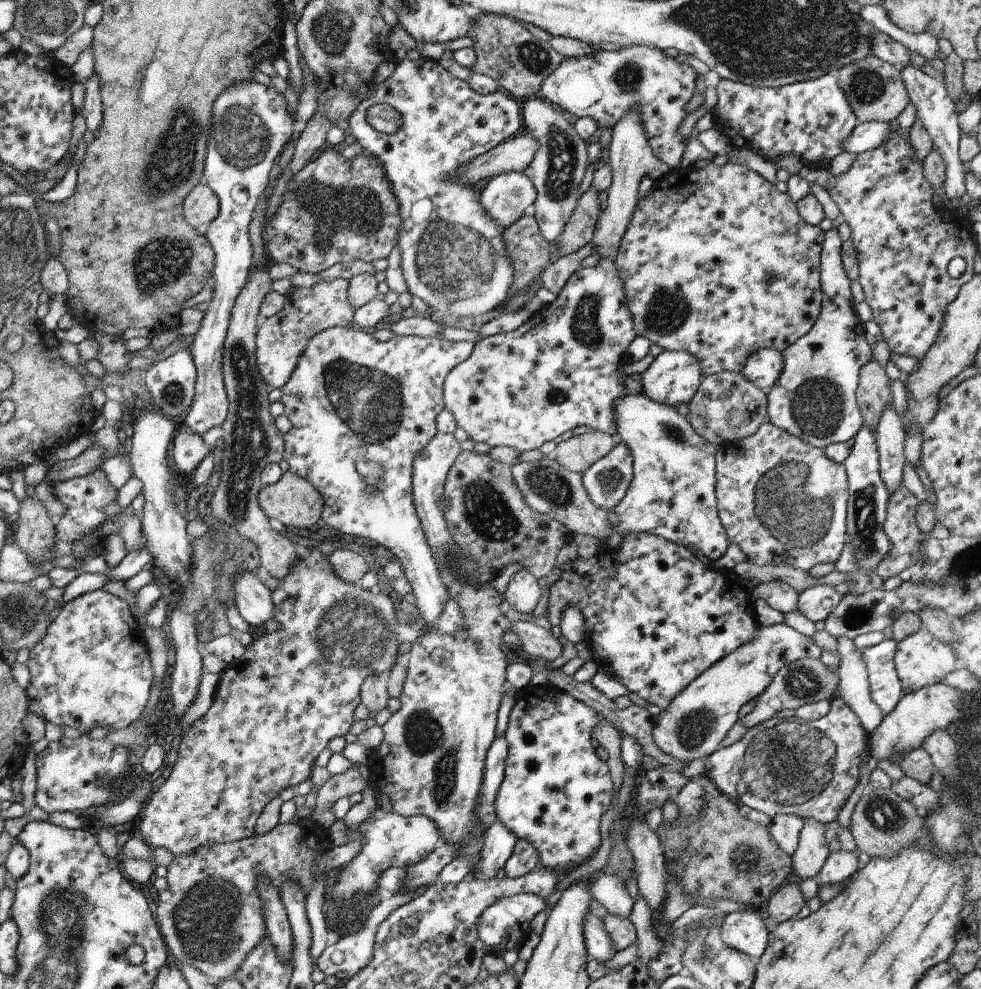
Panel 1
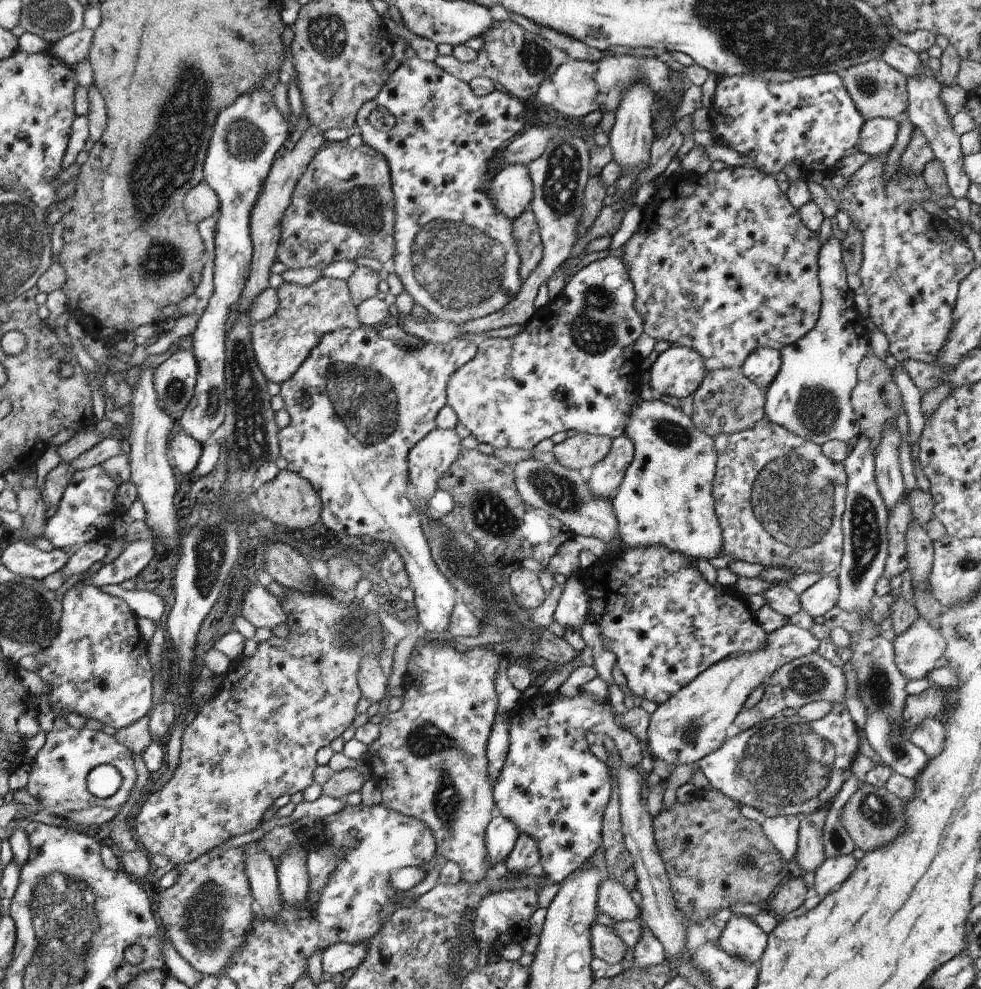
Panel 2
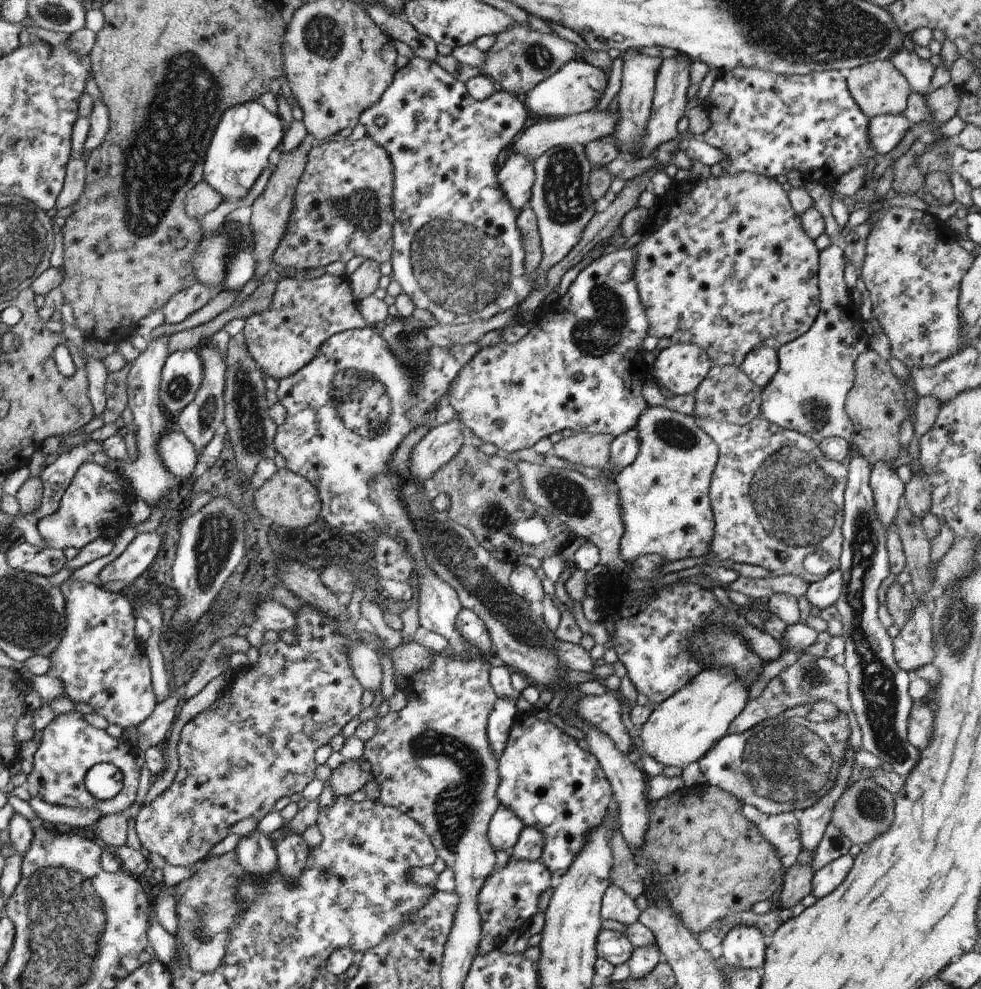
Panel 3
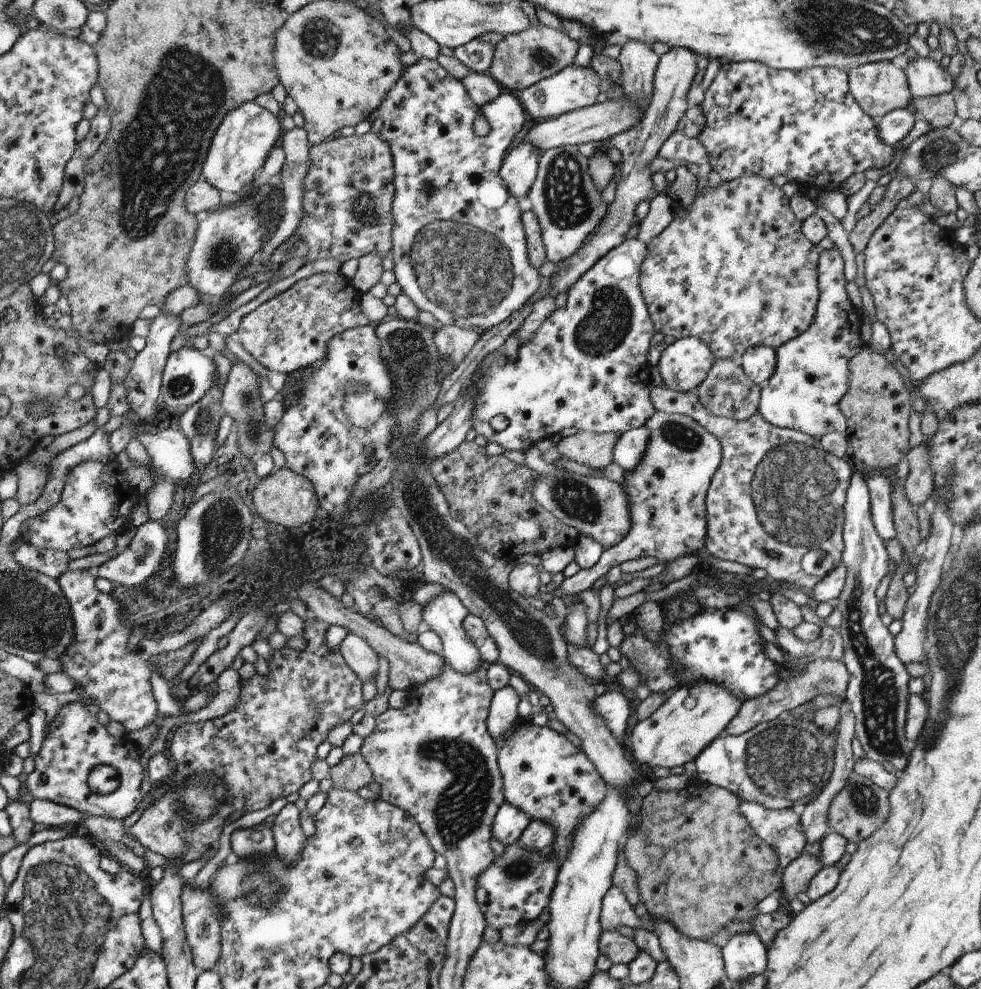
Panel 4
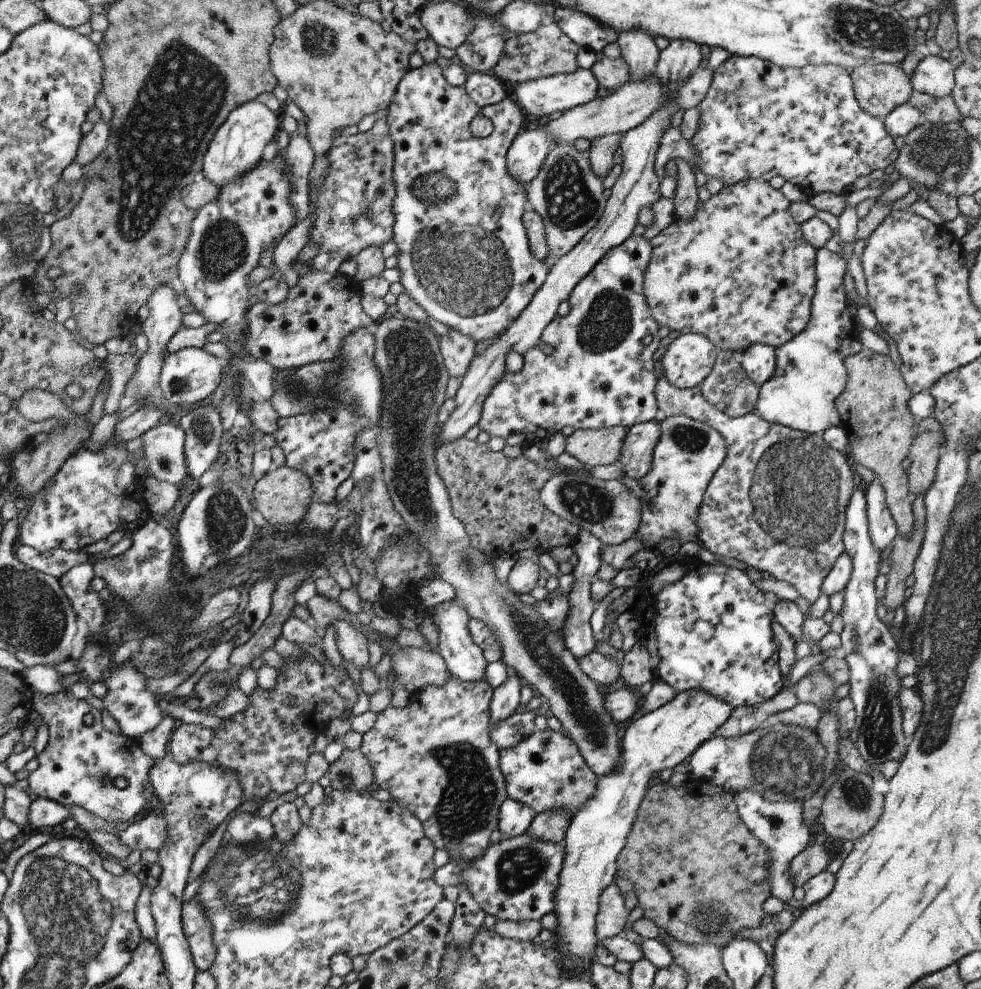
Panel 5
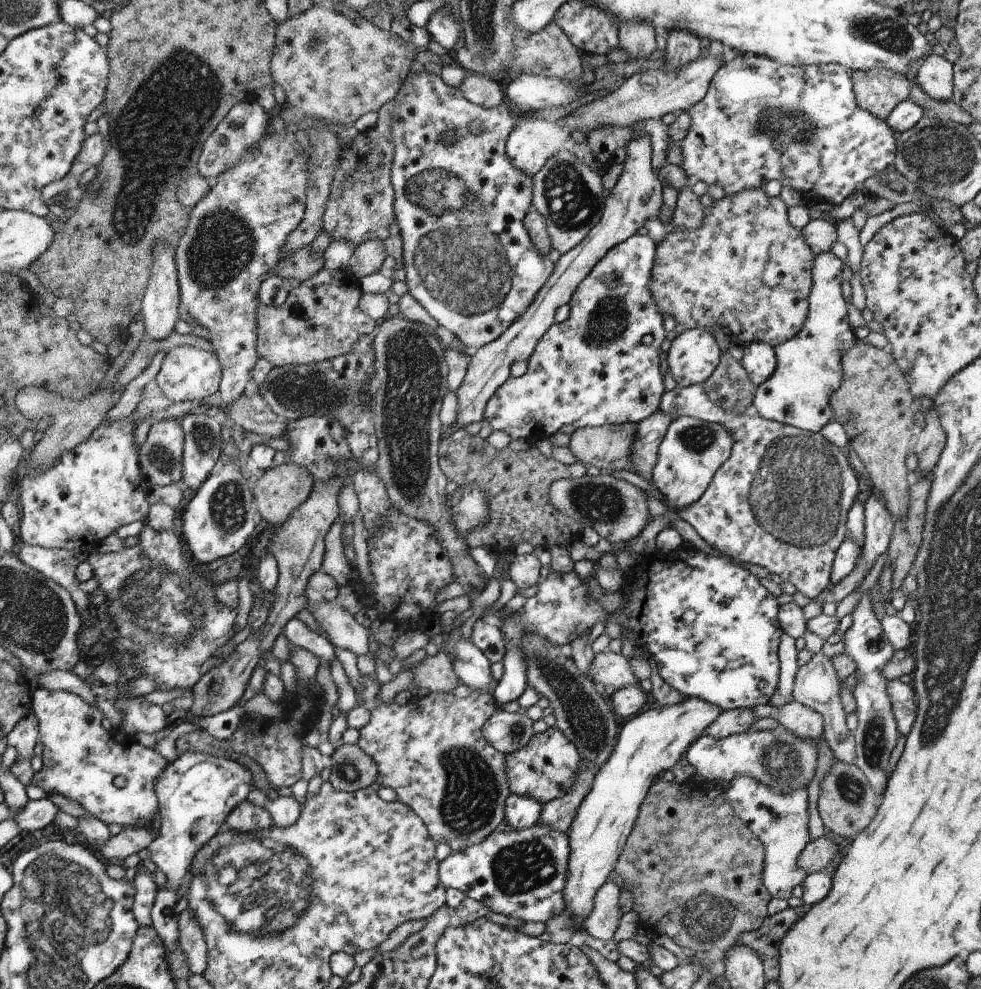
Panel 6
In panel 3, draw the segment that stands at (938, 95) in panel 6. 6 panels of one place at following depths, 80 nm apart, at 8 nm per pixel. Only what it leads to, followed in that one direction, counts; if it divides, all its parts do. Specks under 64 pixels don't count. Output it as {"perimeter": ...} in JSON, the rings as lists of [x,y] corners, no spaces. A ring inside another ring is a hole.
{"perimeter":[[[902,45],[888,60],[907,78],[912,91],[926,96],[936,69],[928,59],[918,57],[914,51],[909,52]]]}

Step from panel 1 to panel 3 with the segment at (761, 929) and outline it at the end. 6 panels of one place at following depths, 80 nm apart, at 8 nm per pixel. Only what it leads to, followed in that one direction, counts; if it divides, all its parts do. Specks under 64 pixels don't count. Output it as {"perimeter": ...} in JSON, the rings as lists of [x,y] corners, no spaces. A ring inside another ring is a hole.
{"perimeter":[[[734,925],[723,937],[722,961],[731,967],[761,970],[764,964],[766,936],[754,925]]]}

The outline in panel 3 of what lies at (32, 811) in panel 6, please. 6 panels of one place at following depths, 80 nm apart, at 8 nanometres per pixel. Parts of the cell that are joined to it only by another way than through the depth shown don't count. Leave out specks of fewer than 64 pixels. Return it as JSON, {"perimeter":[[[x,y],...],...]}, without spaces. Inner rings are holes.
{"perimeter":[[[36,796],[31,797],[29,803],[40,822],[50,822],[66,830],[96,824],[104,816],[98,809],[75,809],[66,805],[53,805]]]}

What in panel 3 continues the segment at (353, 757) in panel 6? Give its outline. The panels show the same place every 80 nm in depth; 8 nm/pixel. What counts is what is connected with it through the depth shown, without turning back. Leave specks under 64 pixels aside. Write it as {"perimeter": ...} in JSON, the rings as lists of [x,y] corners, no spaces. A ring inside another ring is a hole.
{"perimeter":[[[346,761],[332,771],[330,788],[334,797],[347,796],[363,790],[363,786],[373,780],[373,773],[360,761]]]}

